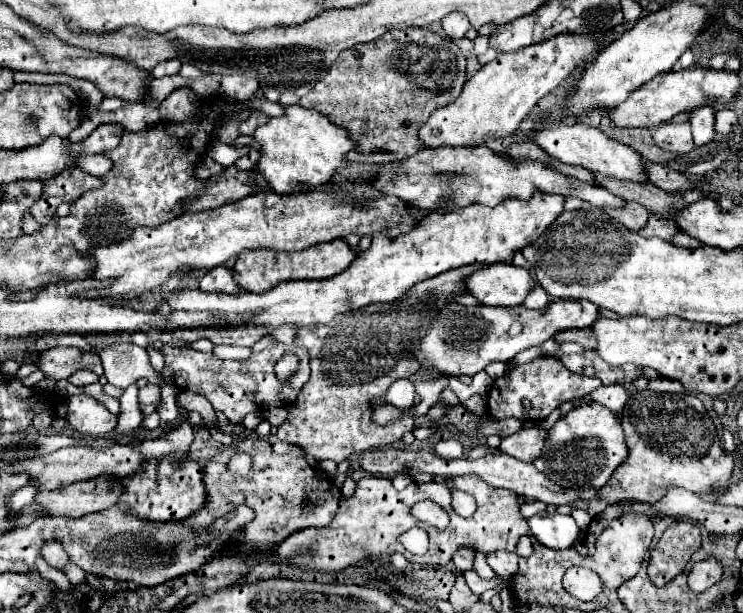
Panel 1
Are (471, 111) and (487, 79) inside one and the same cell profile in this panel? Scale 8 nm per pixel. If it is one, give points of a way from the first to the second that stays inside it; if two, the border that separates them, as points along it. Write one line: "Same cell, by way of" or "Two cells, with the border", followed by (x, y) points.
Same cell, by way of (469, 110)

